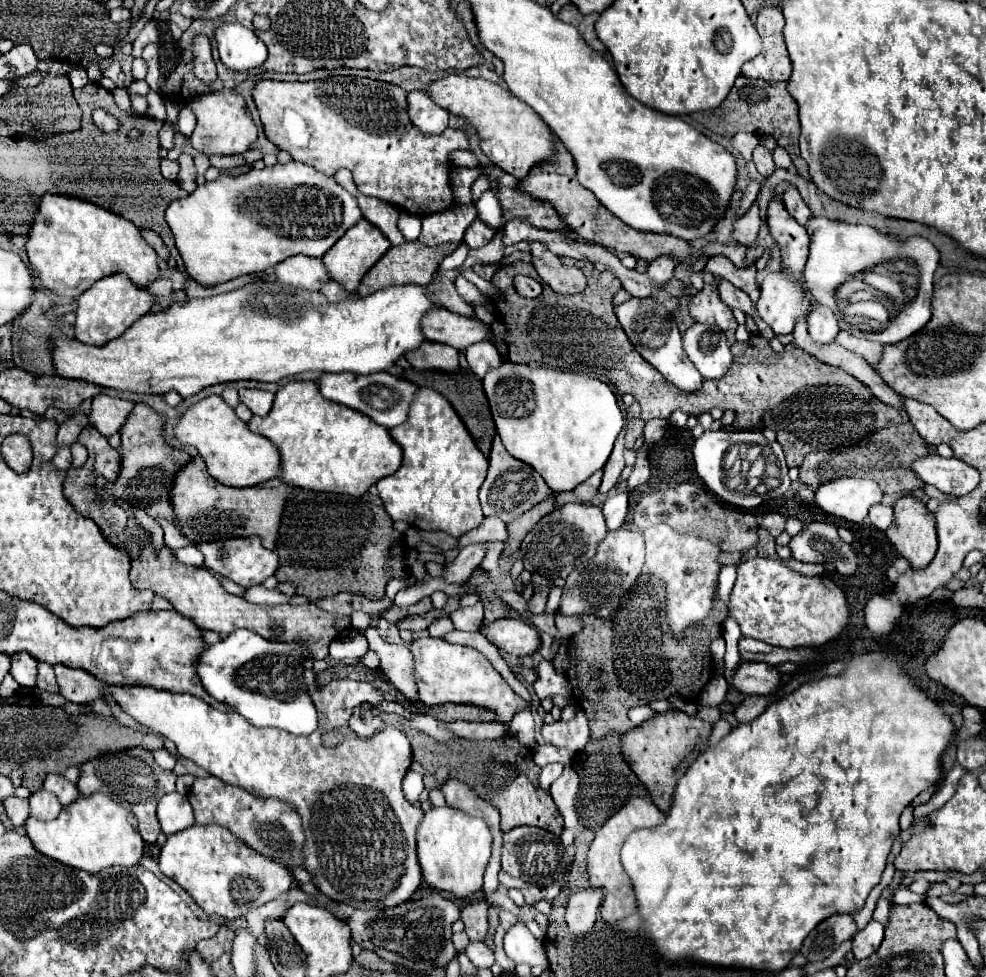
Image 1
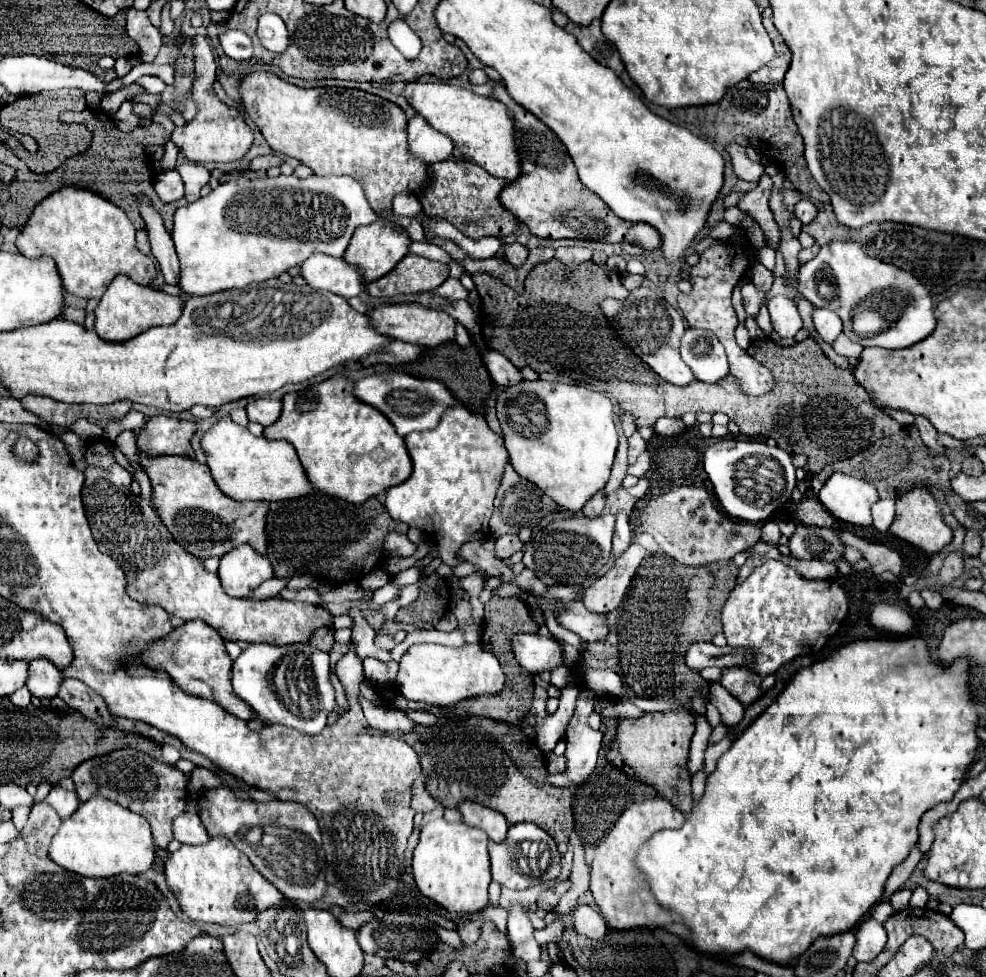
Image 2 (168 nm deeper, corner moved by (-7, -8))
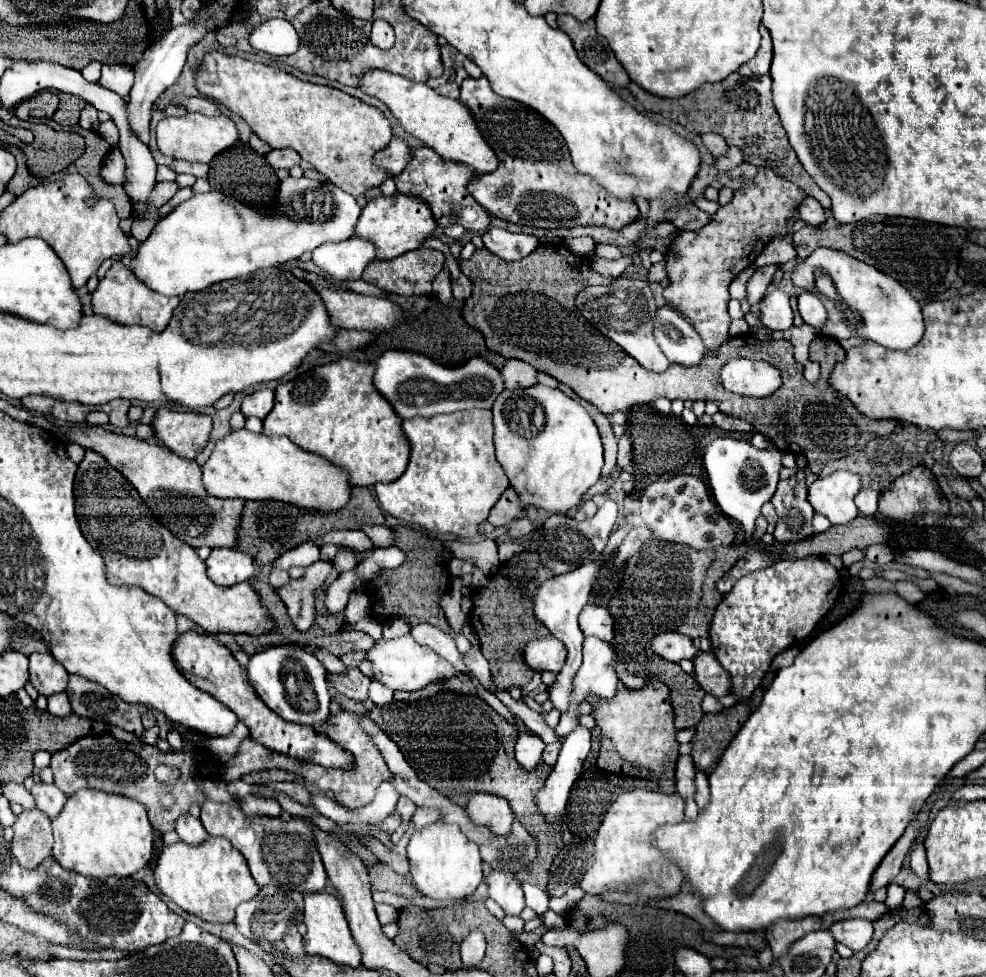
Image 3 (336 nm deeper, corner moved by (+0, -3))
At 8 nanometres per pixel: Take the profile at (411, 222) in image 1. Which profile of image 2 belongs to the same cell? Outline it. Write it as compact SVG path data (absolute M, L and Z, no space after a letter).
M279 175L279 177L261 177L261 179L253 179L253 177L237 177L233 181L227 181L219 187L215 187L207 197L201 197L193 203L187 203L185 207L179 207L175 211L175 227L173 227L173 241L175 241L175 249L177 249L177 255L179 255L179 261L181 261L181 281L179 281L179 287L189 293L189 295L211 295L211 293L219 293L219 291L229 291L229 289L241 289L249 283L259 283L259 281L265 281L265 279L273 279L273 277L279 277L281 273L285 273L287 269L295 267L295 265L301 265L309 255L313 253L327 253L331 257L343 257L347 245L349 245L349 239L353 235L353 231L359 227L359 225L371 225L375 221L387 221L391 223L395 229L399 229L401 225L391 221L389 217L381 217L377 215L367 199L365 199L365 193L363 189L359 187L359 183L351 177L319 177L319 175L311 175L311 177L305 177L305 179L299 179L295 175Z

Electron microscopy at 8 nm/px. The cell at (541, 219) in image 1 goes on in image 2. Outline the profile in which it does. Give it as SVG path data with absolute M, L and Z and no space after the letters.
M449 159L443 163L433 163L429 167L431 173L431 185L429 189L419 197L423 211L427 215L435 215L441 219L447 219L451 225L455 225L463 235L471 237L473 241L483 239L485 235L495 237L507 237L519 229L517 217L503 209L499 195L507 187L507 181L491 177L487 171L483 171L479 165L463 159Z

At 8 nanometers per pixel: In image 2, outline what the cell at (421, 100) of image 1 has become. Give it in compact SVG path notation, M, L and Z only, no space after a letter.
M419 115L409 119L409 147L429 165L453 157L451 137L431 129L431 125L427 125L427 121L423 121Z

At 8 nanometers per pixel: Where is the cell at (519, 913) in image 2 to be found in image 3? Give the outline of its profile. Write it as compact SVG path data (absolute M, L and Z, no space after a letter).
M490 870L486 884L488 884L488 896L494 902L498 902L506 914L518 916L522 912L522 908L526 906L520 882L514 878L514 874Z

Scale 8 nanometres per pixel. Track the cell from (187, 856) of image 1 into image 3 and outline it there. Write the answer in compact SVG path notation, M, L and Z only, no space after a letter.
M208 838L200 846L188 846L184 842L166 846L158 858L154 878L158 890L180 908L206 922L220 924L234 922L236 906L252 900L260 890L248 870L246 858L226 838Z

